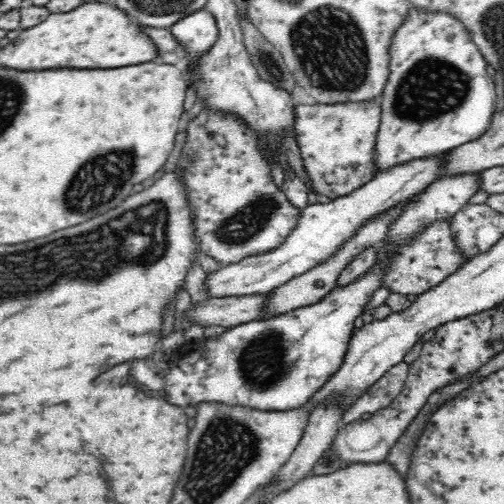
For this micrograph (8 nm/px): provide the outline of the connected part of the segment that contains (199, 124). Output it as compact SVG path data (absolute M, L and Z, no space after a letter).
M202 112L189 122L186 132L187 142L178 165L185 166L182 178L189 190L189 202L193 204L195 238L199 242L199 250L227 265L278 248L288 238L292 228L296 228L301 210L286 200L286 195L274 185L270 167L258 152L256 131L237 118Z

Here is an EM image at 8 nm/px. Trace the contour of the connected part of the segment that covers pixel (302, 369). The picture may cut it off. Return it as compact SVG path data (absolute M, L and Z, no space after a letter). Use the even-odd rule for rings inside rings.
M391 257L388 258L388 262L376 260L376 262L374 262L374 264L372 264L362 276L358 276L356 280L352 280L352 282L346 284L346 286L337 285L332 288L332 290L330 290L320 302L316 302L316 304L300 306L300 308L296 308L296 310L290 310L290 312L284 312L284 314L270 316L270 318L260 318L244 324L238 324L238 326L230 326L220 335L214 335L211 337L204 336L201 339L198 338L197 340L185 342L180 348L178 348L178 350L170 355L166 355L168 368L165 368L160 374L160 378L162 378L161 392L166 396L165 399L168 400L170 404L176 404L176 406L180 406L183 409L189 406L197 407L202 403L224 403L227 405L250 407L260 411L283 411L306 406L307 402L316 394L316 391L319 391L330 380L330 377L335 375L342 366L343 360L348 352L350 339L355 331L354 328L356 328L355 321L368 311L367 304L371 300L374 292L383 286L383 278L387 273L390 259Z

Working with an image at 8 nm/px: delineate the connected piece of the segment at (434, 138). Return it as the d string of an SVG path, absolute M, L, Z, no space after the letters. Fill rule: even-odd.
M412 10L394 33L389 55L389 77L379 100L382 122L376 139L375 164L377 170L386 170L414 158L426 158L446 153L471 140L480 138L489 128L496 111L496 93L493 73L486 59L472 43L464 25L451 14L423 14Z

